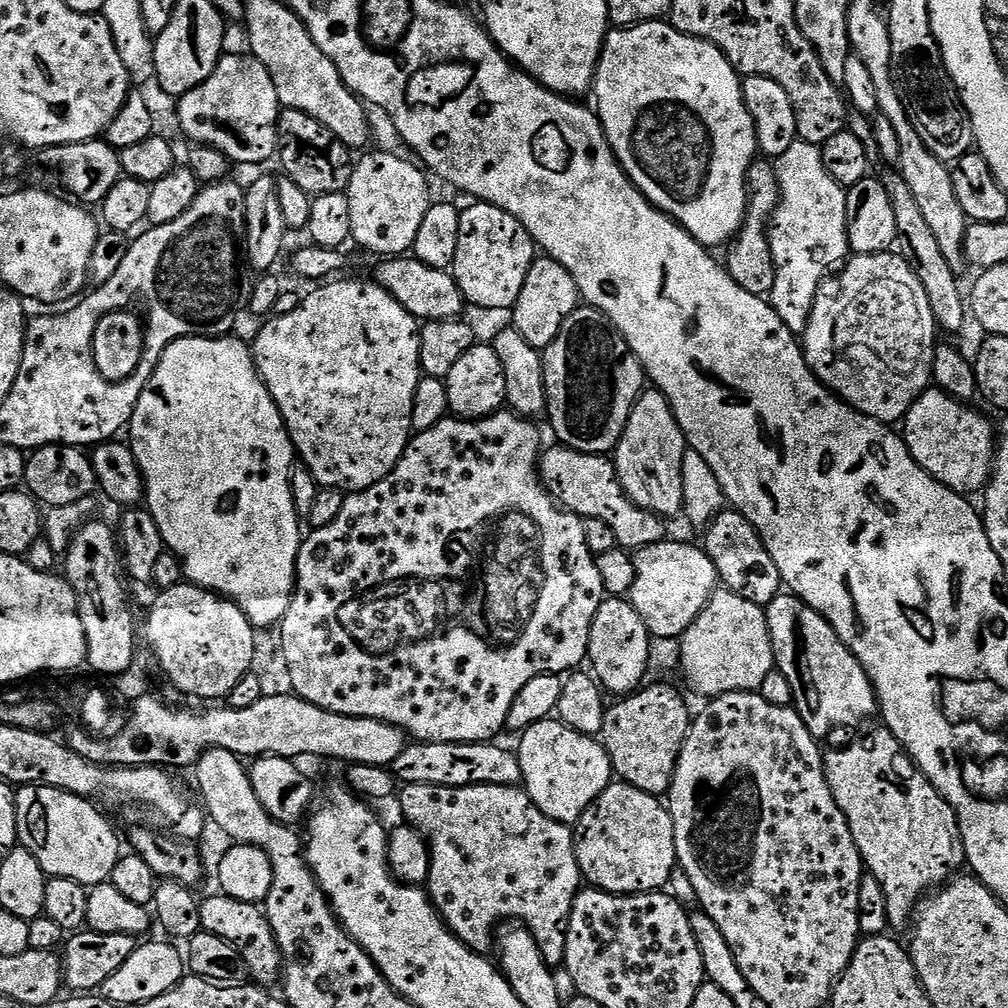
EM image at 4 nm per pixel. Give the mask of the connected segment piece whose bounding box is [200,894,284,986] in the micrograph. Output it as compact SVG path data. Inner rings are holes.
M223 894L203 897L200 900L200 913L202 914L202 929L205 932L221 936L244 960L248 968L248 975L257 985L272 986L281 979L284 959L280 957L280 947L268 925L268 918L260 904L238 902L238 898L230 898Z

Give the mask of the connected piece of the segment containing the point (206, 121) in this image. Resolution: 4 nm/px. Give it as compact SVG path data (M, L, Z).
M242 54L221 56L206 82L179 97L178 122L191 143L216 148L234 164L260 164L277 153L276 124L282 105L266 66L250 54Z

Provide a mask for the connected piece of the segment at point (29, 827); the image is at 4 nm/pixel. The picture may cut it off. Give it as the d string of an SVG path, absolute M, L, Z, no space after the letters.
M30 784L17 791L19 847L38 858L45 876L74 878L85 886L105 883L111 877L122 855L120 840L111 822L92 804L91 799L46 784Z

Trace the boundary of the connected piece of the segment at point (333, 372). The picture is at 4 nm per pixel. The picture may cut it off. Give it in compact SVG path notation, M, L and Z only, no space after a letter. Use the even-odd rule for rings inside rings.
M336 278L331 282L321 283L319 286L313 290L309 296L305 295L301 299L300 305L296 310L290 312L290 314L282 314L281 316L273 315L271 318L265 319L264 324L260 328L260 333L256 336L256 341L251 341L250 347L252 349L252 357L256 360L256 368L260 371L260 376L264 380L264 385L270 390L270 394L274 398L274 402L278 406L278 410L282 414L284 419L284 424L288 428L288 437L292 439L292 447L294 449L295 455L299 457L302 463L308 467L310 474L314 474L314 478L320 484L321 488L339 488L345 493L351 494L353 492L361 492L366 490L370 486L374 486L378 482L382 482L382 478L386 478L394 470L394 466L398 466L398 462L402 458L402 454L406 450L408 441L412 439L414 433L412 431L412 411L414 410L414 394L418 390L420 381L422 379L422 373L420 370L420 330L421 325L418 323L415 316L403 308L399 302L392 297L387 290L384 289L381 284L373 282L371 279L368 280L340 280L344 278Z

